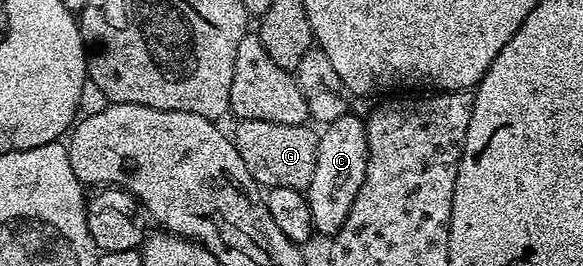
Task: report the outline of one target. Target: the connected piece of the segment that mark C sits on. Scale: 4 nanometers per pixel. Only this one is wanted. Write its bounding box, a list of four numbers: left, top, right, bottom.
[306,113,368,237]

